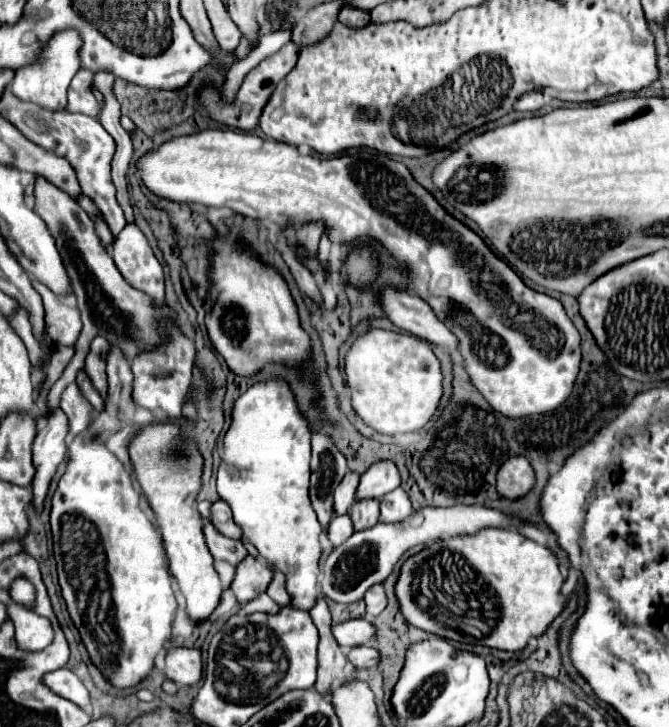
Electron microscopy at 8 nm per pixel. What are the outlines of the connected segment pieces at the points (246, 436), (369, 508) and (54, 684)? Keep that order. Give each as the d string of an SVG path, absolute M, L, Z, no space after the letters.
M269 378L269 380L263 380L263 382L255 382L245 394L241 394L237 400L235 400L235 406L233 406L233 416L231 416L231 426L223 438L223 458L221 458L221 464L219 464L219 474L217 474L217 492L219 496L233 508L233 520L235 524L241 528L243 532L243 538L247 542L251 542L257 550L259 550L259 556L263 556L273 568L285 572L287 576L287 592L293 596L293 602L291 606L295 608L301 608L301 610L311 610L317 596L319 596L319 588L317 588L317 576L319 576L319 556L321 556L321 546L319 546L319 536L321 536L321 526L317 522L317 516L311 508L311 500L309 500L309 474L311 474L311 428L309 428L309 420L305 418L305 414L299 410L297 406L297 400L295 400L295 394L289 386L287 380L283 378Z
M357 500L351 506L349 516L353 518L355 530L371 528L373 524L379 522L379 500Z
M59 668L55 672L49 672L45 678L45 684L59 696L75 702L79 708L89 710L91 702L89 702L89 692L83 686L83 682L77 678L77 674L73 674L69 668Z

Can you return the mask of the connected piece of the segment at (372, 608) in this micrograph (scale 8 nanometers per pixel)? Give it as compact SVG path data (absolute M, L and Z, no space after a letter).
M375 584L365 594L367 602L367 616L377 616L387 606L387 596L383 584Z

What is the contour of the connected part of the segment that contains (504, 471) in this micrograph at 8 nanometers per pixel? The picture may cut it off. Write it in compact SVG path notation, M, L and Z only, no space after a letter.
M511 456L497 472L497 492L505 498L521 498L535 484L535 474L527 458Z

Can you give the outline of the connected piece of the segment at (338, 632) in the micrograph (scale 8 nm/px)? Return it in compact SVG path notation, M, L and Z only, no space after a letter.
M357 618L333 626L333 636L343 648L373 646L373 636L377 636L377 628L373 628L367 618Z

